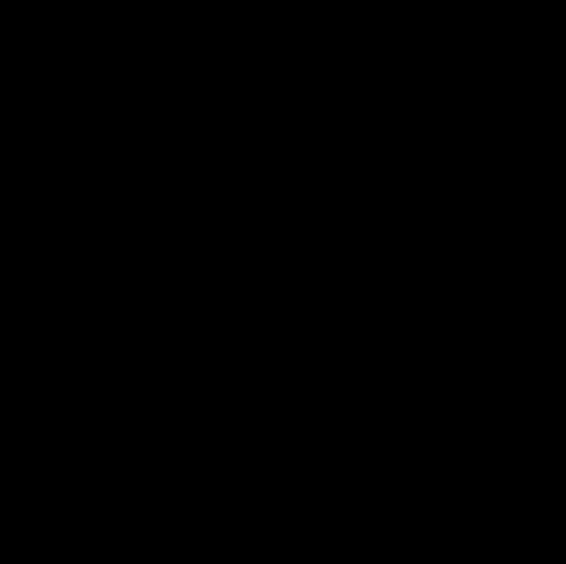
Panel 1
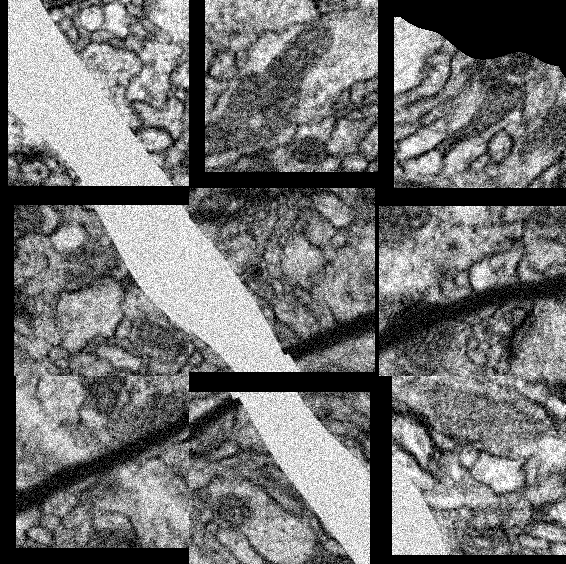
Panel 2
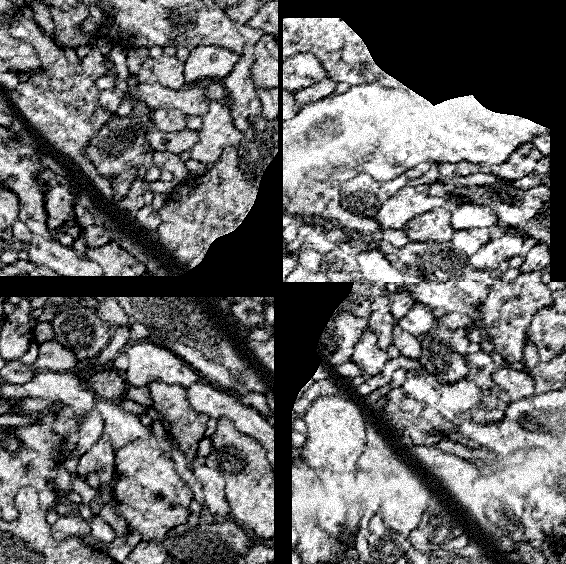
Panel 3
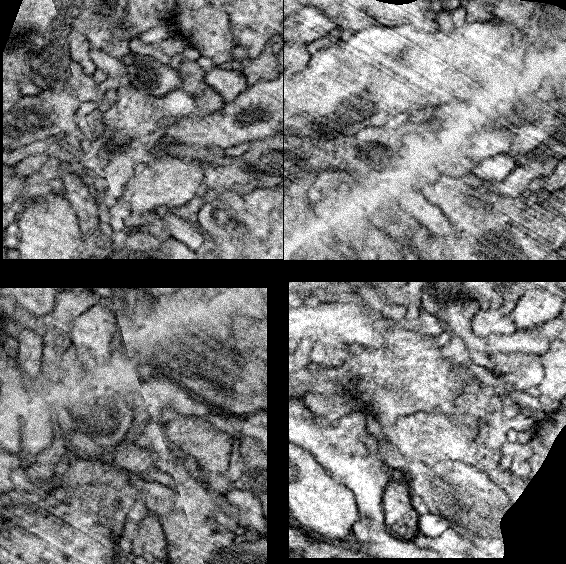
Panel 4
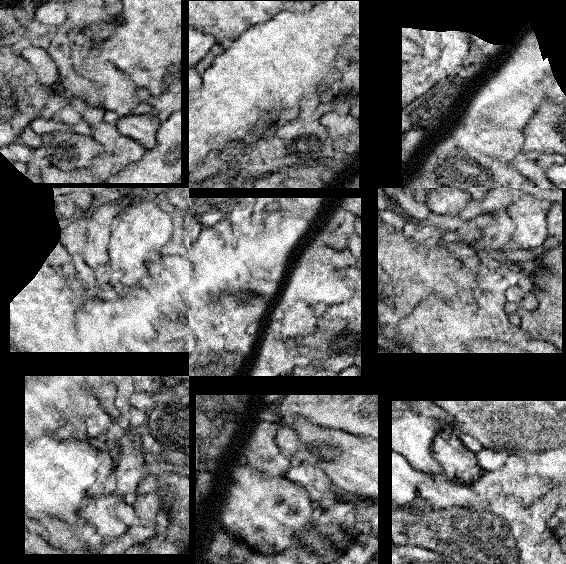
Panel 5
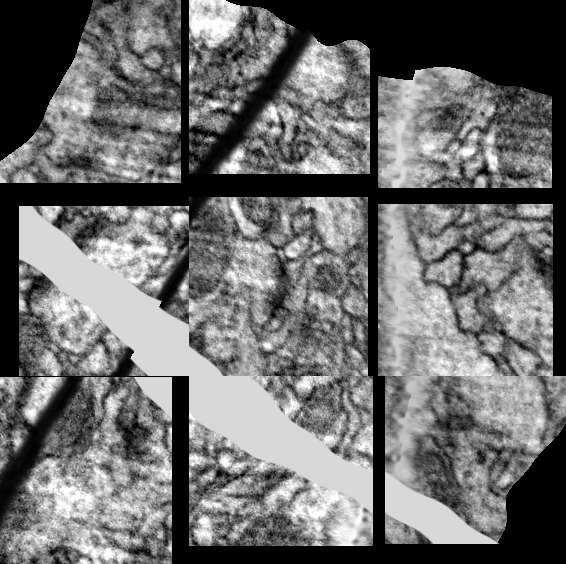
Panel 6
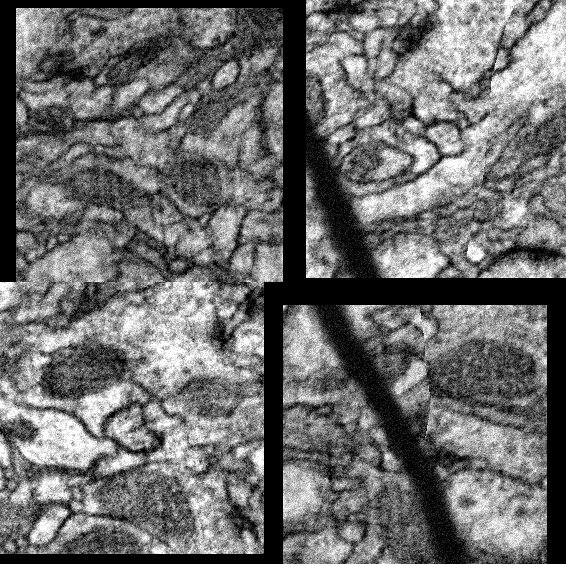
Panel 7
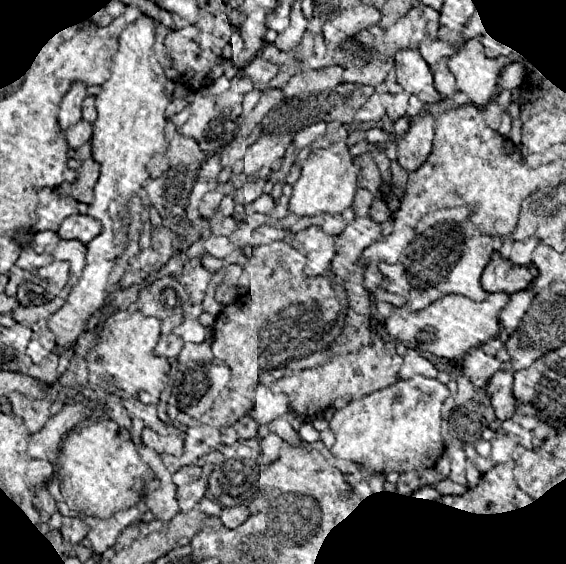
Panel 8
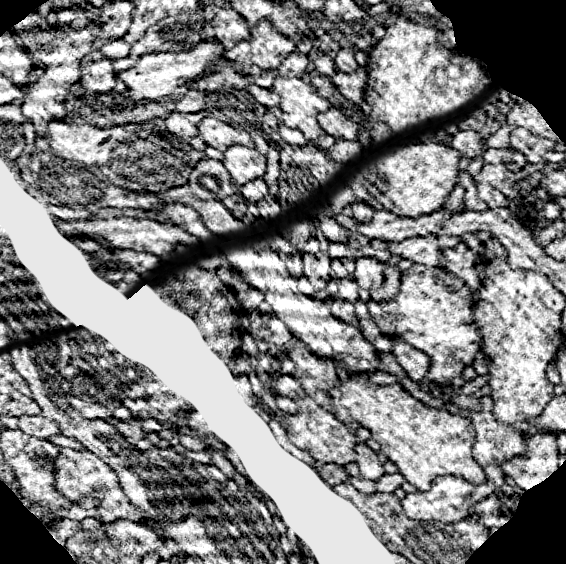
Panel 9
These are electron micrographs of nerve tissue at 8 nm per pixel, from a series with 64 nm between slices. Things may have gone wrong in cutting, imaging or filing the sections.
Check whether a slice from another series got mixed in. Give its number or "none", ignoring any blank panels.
9

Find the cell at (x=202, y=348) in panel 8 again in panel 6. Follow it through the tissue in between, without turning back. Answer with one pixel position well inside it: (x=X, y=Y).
(x=284, y=228)

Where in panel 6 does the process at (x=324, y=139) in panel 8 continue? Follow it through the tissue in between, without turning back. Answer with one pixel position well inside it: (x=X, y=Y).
(x=225, y=459)

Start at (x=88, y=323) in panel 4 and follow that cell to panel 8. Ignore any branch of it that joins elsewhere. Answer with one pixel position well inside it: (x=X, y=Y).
(x=166, y=445)

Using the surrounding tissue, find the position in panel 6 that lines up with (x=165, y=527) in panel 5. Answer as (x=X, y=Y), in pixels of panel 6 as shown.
(x=127, y=89)

